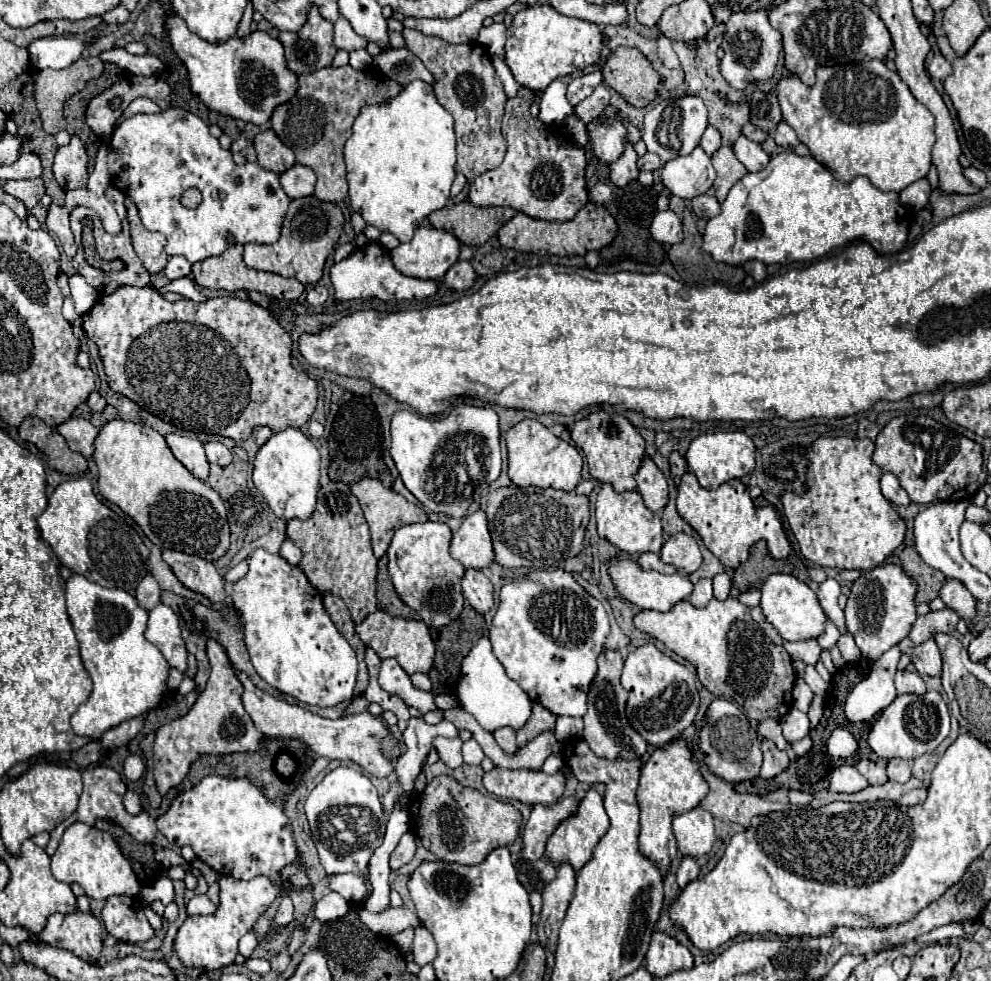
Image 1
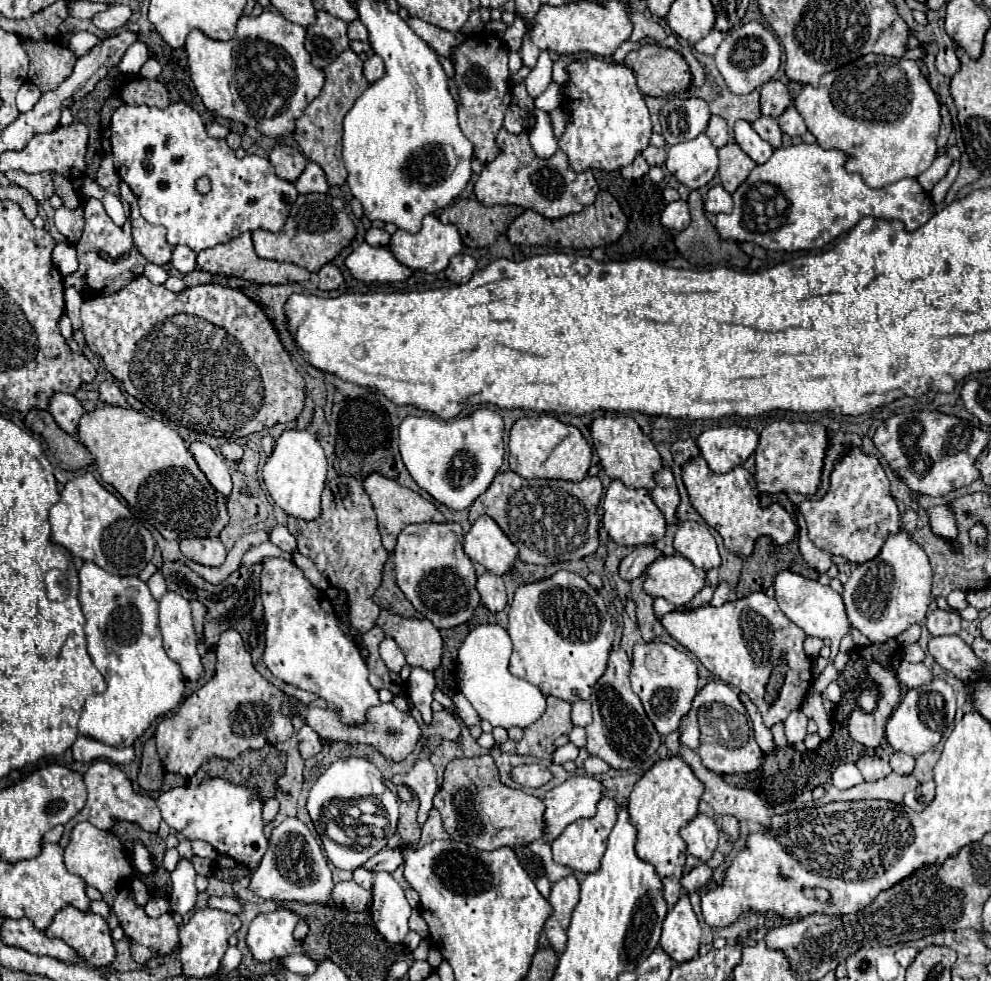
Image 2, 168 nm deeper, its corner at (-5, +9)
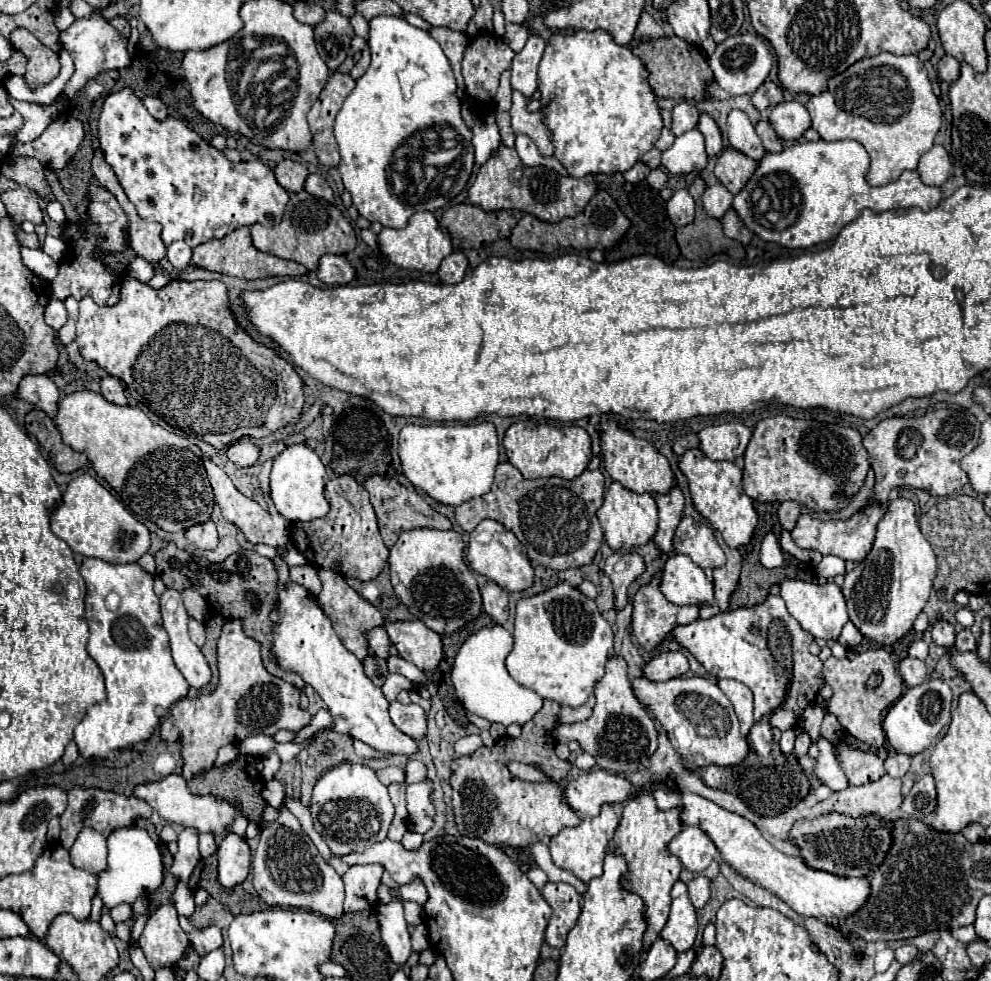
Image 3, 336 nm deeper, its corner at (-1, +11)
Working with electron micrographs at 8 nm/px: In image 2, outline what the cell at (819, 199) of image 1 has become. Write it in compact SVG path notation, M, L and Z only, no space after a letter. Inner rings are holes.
M797 144L777 148L773 156L753 168L749 178L733 194L733 212L717 216L721 238L755 242L767 250L817 250L851 230L863 216L901 220L907 230L925 224L935 206L915 178L903 178L879 190L869 188L859 174L845 170L849 154L825 150L819 144Z

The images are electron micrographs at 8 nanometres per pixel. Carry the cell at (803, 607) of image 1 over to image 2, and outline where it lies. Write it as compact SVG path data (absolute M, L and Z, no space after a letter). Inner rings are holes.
M779 572L775 576L775 600L779 602L779 608L783 614L795 622L807 636L817 636L821 640L831 640L833 650L837 652L837 642L849 632L849 620L845 614L843 598L839 592L835 592L831 586L823 586L817 580L809 580L795 572Z

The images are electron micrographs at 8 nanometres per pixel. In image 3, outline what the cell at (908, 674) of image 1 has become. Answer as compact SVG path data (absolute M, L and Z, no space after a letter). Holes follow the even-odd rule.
M903 658L899 664L899 674L907 686L917 686L927 680L927 666L915 658Z

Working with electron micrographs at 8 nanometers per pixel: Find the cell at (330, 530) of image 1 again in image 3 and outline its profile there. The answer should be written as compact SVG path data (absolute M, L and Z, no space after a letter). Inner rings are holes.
M337 476L325 484L325 498L331 504L331 510L321 520L311 522L293 522L291 524L291 542L305 556L305 560L323 570L335 570L343 576L353 576L357 580L369 582L379 576L387 564L389 550L383 544L375 520L369 494L353 476Z

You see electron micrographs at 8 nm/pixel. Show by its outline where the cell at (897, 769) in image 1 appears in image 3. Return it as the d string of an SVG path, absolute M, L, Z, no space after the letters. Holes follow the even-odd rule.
M893 754L893 756L889 756L885 760L885 770L887 770L887 774L891 774L895 778L901 778L901 776L907 774L909 764L911 764L911 756L907 756L907 754Z

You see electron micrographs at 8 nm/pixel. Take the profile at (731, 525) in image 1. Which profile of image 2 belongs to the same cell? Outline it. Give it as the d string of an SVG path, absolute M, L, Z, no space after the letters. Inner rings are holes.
M697 456L685 462L683 484L687 486L693 508L711 528L715 528L723 536L725 548L741 558L753 552L753 544L759 536L771 536L777 544L787 544L797 534L797 526L785 512L785 508L781 508L779 504L771 504L769 508L759 506L759 490L755 478L743 466L737 466L727 474L715 474L713 470L709 470L705 458Z

